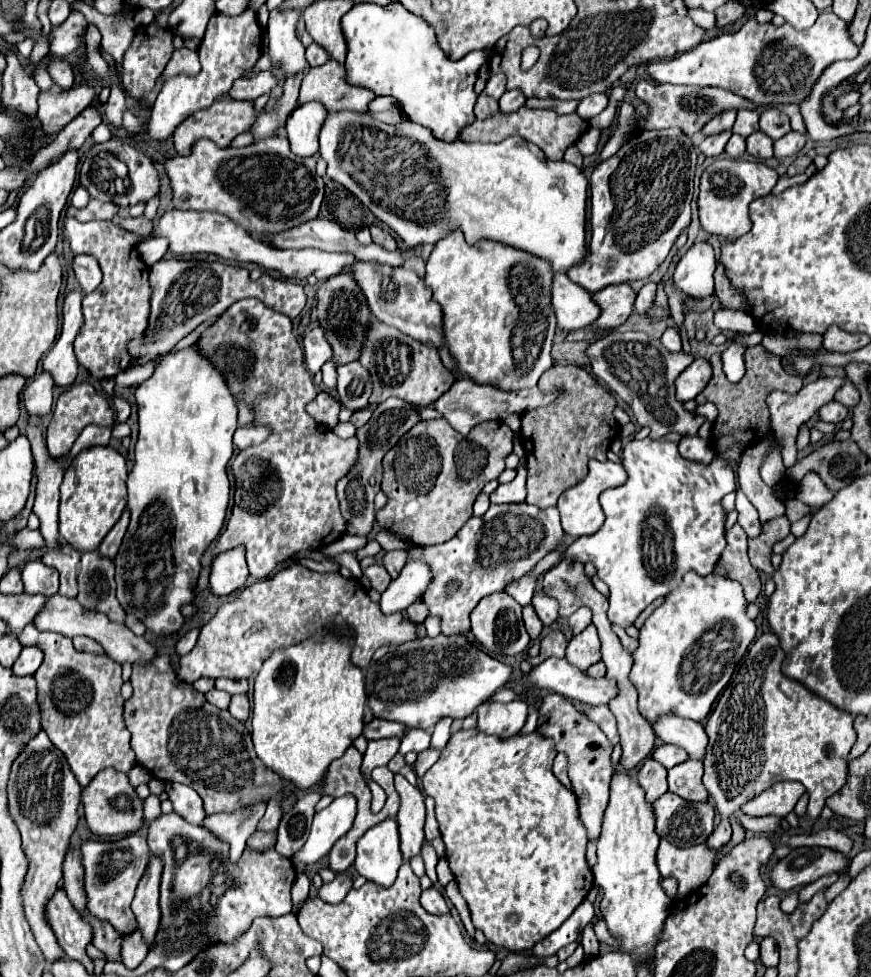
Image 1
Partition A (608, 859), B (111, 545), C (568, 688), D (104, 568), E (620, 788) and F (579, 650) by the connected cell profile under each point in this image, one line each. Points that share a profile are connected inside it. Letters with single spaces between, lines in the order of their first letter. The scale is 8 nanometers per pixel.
A E
B
C
D
F

